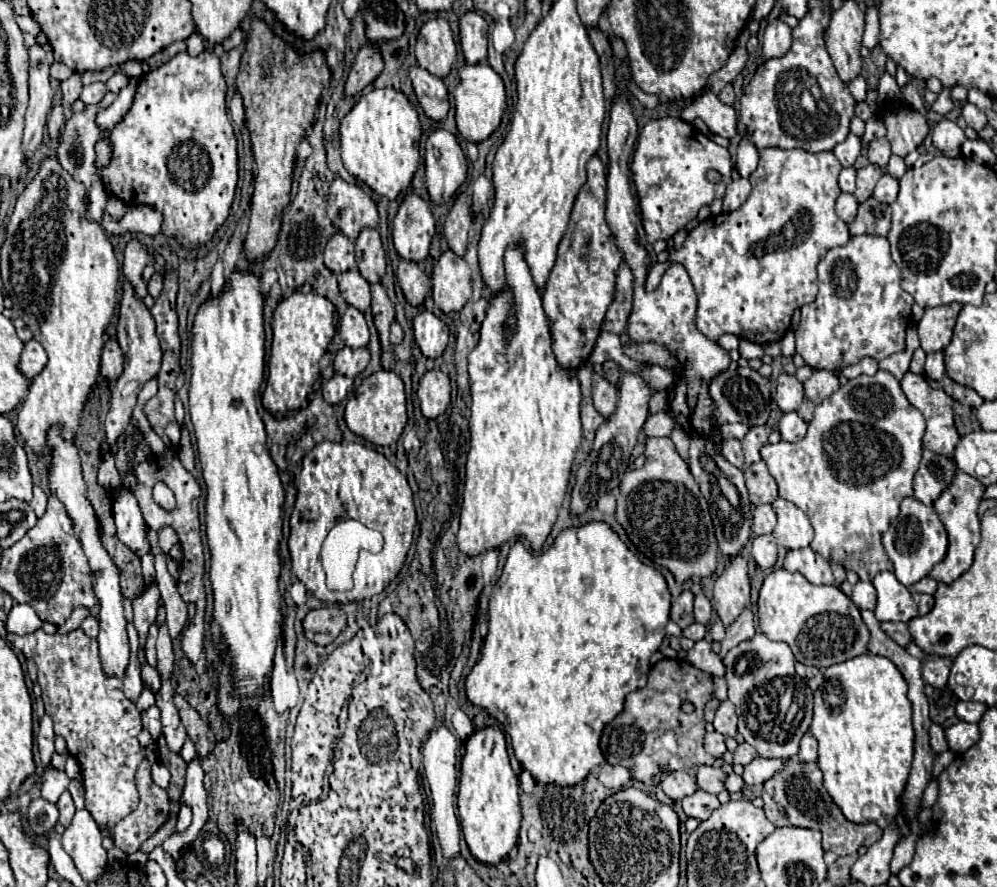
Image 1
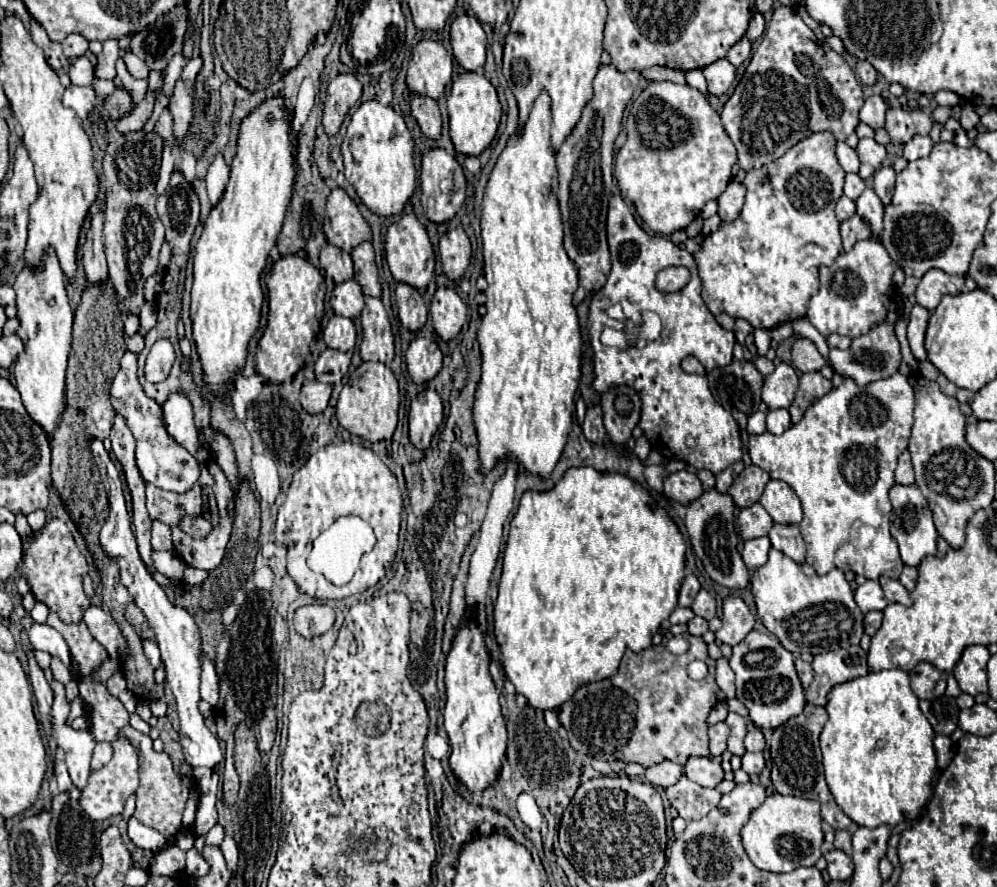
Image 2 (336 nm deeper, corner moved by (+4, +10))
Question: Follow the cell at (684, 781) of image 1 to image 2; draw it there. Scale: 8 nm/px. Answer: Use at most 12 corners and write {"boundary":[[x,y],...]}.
{"boundary":[[674,761],[652,765],[648,783],[662,789],[674,785],[684,767]]}

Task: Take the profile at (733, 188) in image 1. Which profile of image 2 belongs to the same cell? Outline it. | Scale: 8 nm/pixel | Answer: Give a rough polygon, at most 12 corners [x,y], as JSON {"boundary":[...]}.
{"boundary":[[728,183],[718,197],[718,215],[732,221],[740,215],[744,183]]}

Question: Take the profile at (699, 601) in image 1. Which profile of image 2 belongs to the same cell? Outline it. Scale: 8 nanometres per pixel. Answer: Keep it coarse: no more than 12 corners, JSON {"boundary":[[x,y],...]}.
{"boundary":[[706,589],[696,595],[692,611],[706,621],[716,615],[716,601]]}

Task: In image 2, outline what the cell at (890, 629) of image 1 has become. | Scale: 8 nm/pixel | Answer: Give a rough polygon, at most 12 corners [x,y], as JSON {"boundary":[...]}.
{"boundary":[[882,611],[864,617],[864,631],[870,637],[882,625]]}

